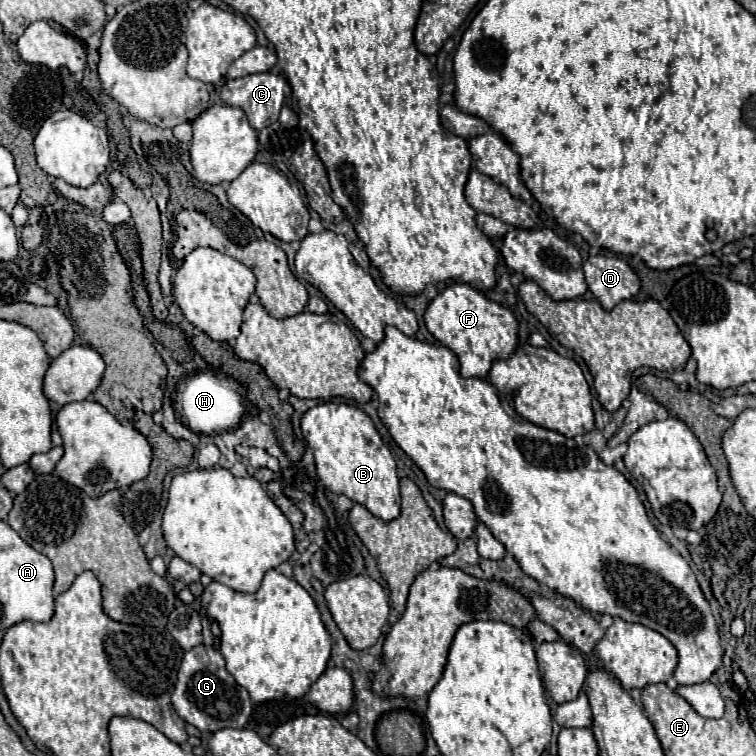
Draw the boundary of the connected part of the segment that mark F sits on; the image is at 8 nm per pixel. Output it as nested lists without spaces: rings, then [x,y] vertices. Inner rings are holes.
[[[448,284],[428,304],[424,322],[428,332],[458,356],[460,374],[466,378],[486,378],[494,360],[512,356],[518,346],[518,322],[514,314],[470,284]]]

